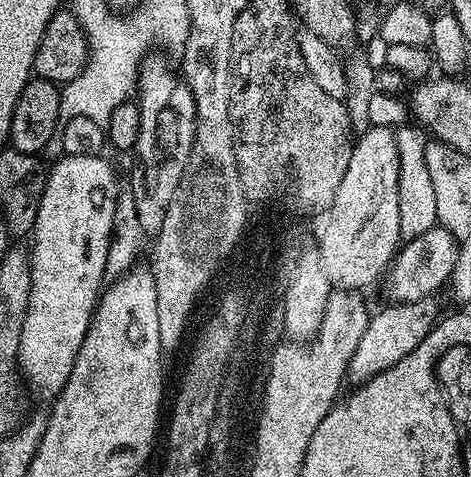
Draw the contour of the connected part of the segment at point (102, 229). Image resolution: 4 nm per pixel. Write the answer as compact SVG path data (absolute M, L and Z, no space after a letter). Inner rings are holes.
M62 154L60 158L54 167L52 164L48 168L49 176L43 189L43 201L39 205L39 213L31 232L31 301L27 305L23 337L19 345L19 370L24 382L32 394L34 391L46 401L56 399L64 389L61 371L71 371L75 365L75 357L87 337L89 323L93 320L93 311L107 279L107 249L109 238L113 235L113 218L119 190L117 175L108 163L108 158L66 154Z

